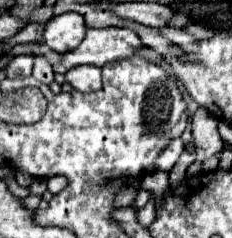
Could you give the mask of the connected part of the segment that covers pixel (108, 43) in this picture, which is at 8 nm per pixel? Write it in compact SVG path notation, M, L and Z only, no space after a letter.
M89 28L85 40L65 54L59 54L45 44L37 42L35 48L29 52L31 56L43 56L53 66L53 72L65 74L67 70L81 66L81 64L93 64L93 66L105 66L107 62L127 58L135 54L141 48L139 36L133 34L133 30L127 28Z

